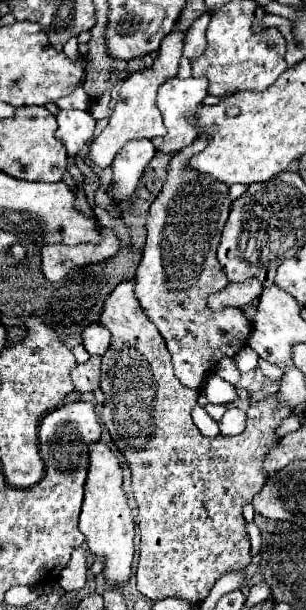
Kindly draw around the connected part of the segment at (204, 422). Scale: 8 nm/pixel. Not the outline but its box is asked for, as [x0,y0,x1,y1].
[192,404,218,436]

